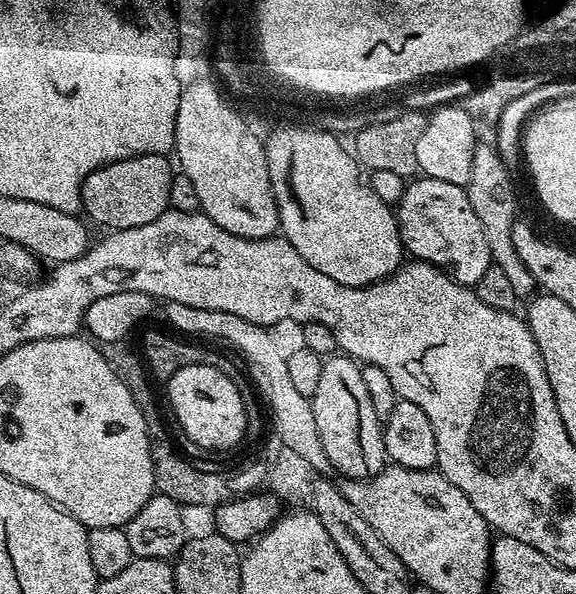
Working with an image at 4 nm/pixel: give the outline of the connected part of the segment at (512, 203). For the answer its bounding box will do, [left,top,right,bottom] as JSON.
[466,143,537,299]

